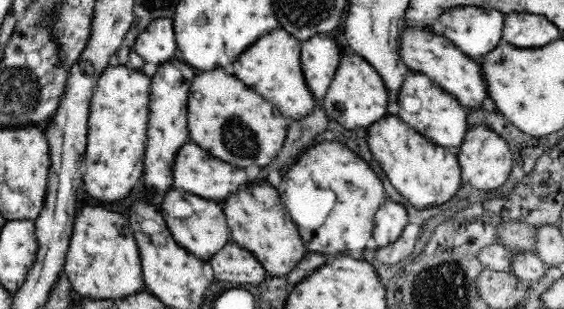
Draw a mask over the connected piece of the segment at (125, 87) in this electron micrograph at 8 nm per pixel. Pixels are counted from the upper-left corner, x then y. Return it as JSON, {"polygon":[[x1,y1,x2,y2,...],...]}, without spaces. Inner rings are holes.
{"polygon":[[126,64,109,65,97,79,89,105,88,141,84,154,82,188,95,202,127,198,144,174,151,78]]}

